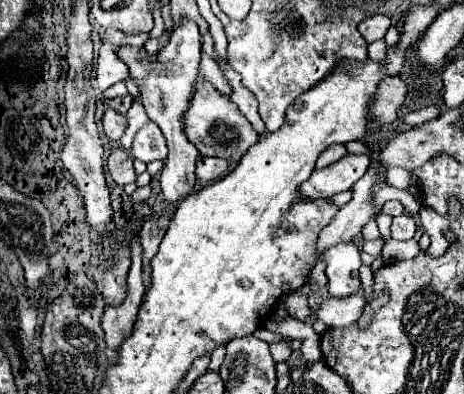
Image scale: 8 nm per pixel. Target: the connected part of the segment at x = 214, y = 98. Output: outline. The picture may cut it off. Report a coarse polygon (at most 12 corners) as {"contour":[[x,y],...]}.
{"contour":[[203,79],[185,113],[201,155],[239,161],[259,141],[239,109]]}

